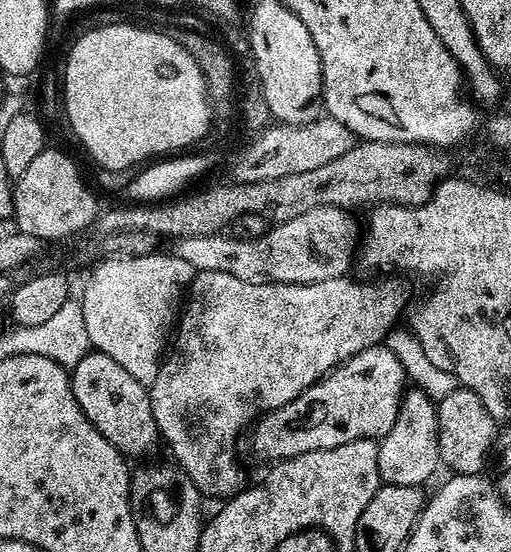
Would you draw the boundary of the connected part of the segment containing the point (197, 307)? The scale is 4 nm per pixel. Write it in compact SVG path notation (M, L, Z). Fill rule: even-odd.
M200 272L195 275L194 281L191 282L188 289L188 299L185 301L184 311L176 324L176 339L172 344L175 352L171 351L163 359L160 374L156 374L156 382L149 384L148 391L159 437L164 441L165 447L166 444L170 447L171 454L175 456L171 457L176 461L178 467L183 468L188 474L188 478L192 478L192 482L198 487L199 492L207 497L222 496L221 498L229 498L241 492L247 483L246 472L238 465L238 456L234 453L234 447L238 444L238 435L241 434L242 428L249 429L259 413L265 414L292 402L292 398L296 398L301 392L308 390L308 386L312 386L322 376L329 374L333 368L352 359L356 354L360 354L360 350L368 350L381 345L391 329L399 323L397 320L401 318L402 311L404 311L404 316L407 311L406 288L400 281L386 280L383 284L361 284L358 280L350 279L346 276L338 276L335 280L312 282L311 284L272 284L241 280L232 274L223 272Z

